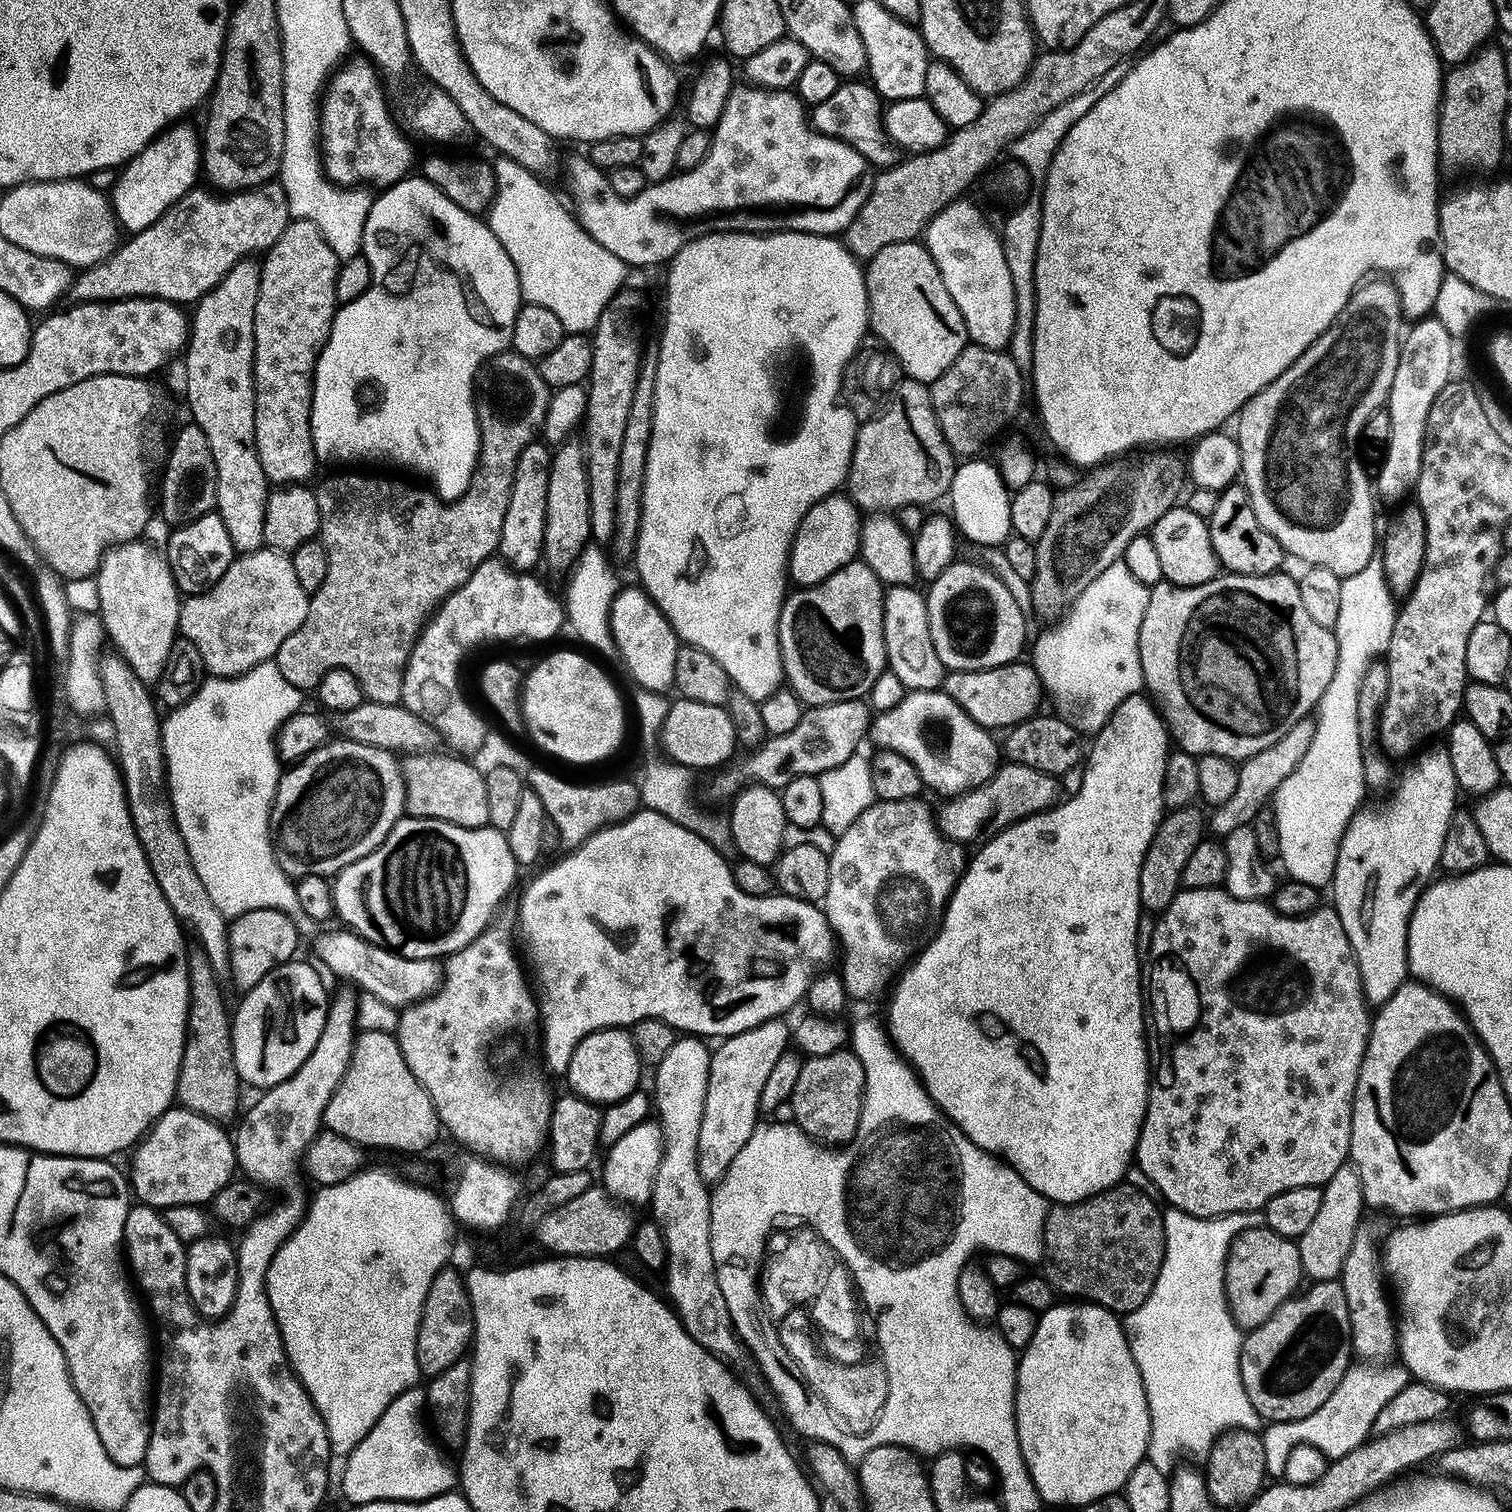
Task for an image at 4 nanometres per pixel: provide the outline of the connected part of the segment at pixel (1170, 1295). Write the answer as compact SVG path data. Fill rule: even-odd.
M1168 1206L1163 1209L1164 1217L1164 1266L1163 1270L1158 1274L1154 1290L1146 1298L1146 1302L1142 1302L1142 1306L1138 1306L1138 1310L1127 1313L1123 1317L1124 1335L1128 1338L1128 1345L1132 1351L1134 1362L1138 1366L1138 1370L1142 1374L1142 1382L1146 1390L1146 1402L1148 1403L1148 1413L1152 1419L1150 1426L1151 1437L1148 1439L1147 1461L1150 1461L1160 1469L1167 1473L1171 1471L1182 1459L1182 1456L1190 1454L1202 1454L1208 1451L1212 1444L1213 1448L1208 1452L1208 1470L1206 1469L1206 1477L1209 1488L1209 1496L1212 1503L1217 1509L1236 1508L1247 1506L1265 1487L1268 1471L1266 1470L1266 1450L1264 1449L1264 1441L1261 1440L1224 1440L1221 1435L1232 1429L1259 1429L1262 1421L1260 1415L1254 1410L1254 1406L1250 1402L1250 1398L1246 1394L1246 1390L1242 1384L1242 1374L1240 1373L1240 1349L1242 1347L1242 1332L1235 1320L1232 1319L1232 1312L1228 1309L1228 1295L1224 1292L1224 1264L1228 1261L1228 1248L1232 1244L1232 1240L1239 1232L1247 1228L1259 1228L1262 1224L1262 1216L1260 1212L1235 1212L1223 1218L1205 1218L1203 1216L1191 1216L1182 1210Z

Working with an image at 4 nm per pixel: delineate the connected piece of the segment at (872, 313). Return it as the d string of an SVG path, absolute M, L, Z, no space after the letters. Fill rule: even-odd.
M916 240L882 246L867 261L863 273L871 335L881 340L879 343L891 353L907 379L936 380L970 341L962 314L954 306L927 248Z

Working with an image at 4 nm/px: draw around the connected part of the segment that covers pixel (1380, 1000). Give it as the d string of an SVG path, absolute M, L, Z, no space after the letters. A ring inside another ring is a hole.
M1440 747L1423 752L1415 757L1417 760L1404 773L1399 773L1394 788L1396 793L1385 804L1378 808L1364 806L1354 813L1340 839L1334 874L1330 881L1331 903L1342 922L1342 930L1346 930L1346 938L1350 938L1352 953L1356 956L1356 965L1360 971L1364 998L1372 1006L1385 1004L1394 990L1401 988L1409 979L1408 923L1417 898L1437 875L1442 842L1446 842L1446 830L1450 826L1452 815L1458 811L1458 778L1454 774L1454 766L1450 766L1447 751Z

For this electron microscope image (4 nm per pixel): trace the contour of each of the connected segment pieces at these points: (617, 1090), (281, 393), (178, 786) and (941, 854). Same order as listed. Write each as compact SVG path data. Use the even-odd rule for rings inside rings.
M627 1027L603 1028L597 1032L586 1034L582 1042L574 1050L568 1063L566 1081L571 1095L580 1096L597 1106L607 1106L626 1098L637 1091L640 1084L640 1068L642 1061L637 1041L632 1038Z
M292 220L288 223L280 237L272 243L263 260L259 265L260 285L254 314L254 362L252 363L252 374L256 377L254 438L258 450L258 462L262 462L262 470L266 478L276 486L291 486L308 482L316 464L318 465L310 426L312 373L316 358L328 338L332 320L338 311L336 298L338 261L334 250L330 250L318 228L305 220Z
M270 659L254 666L249 672L244 672L241 676L205 679L186 703L173 707L169 711L172 713L168 717L165 715L162 720L162 753L166 765L166 795L172 803L173 818L176 820L176 826L186 842L190 862L194 866L198 878L202 878L202 886L206 886L206 894L210 894L210 902L214 902L214 906L218 906L218 910L228 918L235 918L244 912L258 910L259 908L273 908L292 914L297 911L299 906L298 897L295 893L296 885L278 866L276 853L272 850L270 817L272 814L272 798L276 793L276 783L280 780L282 771L282 761L276 751L275 739L280 727L295 712L301 711L300 696L302 696L301 689L290 686L290 682L286 682L286 678L282 678L282 670L278 670L275 659Z
M920 798L894 802L876 800L834 841L836 845L828 852L830 878L826 882L822 911L829 928L848 951L848 968L853 972L853 982L860 984L862 995L872 996L880 988L880 968L903 965L917 951L920 935L931 922L932 915L935 912L937 915L947 904L966 867L965 849L940 835L933 809L928 809Z

